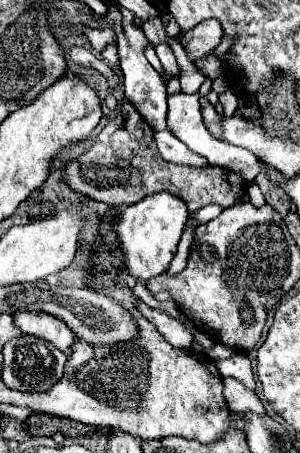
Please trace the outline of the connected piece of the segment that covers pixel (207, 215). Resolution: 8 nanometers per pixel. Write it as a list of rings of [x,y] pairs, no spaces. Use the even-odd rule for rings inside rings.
[[[211,203],[211,205],[205,205],[203,209],[195,211],[193,215],[197,217],[197,221],[199,221],[199,223],[207,223],[207,221],[211,221],[213,217],[217,217],[221,211],[223,211],[223,209],[221,209],[219,205],[213,205],[213,203]]]

